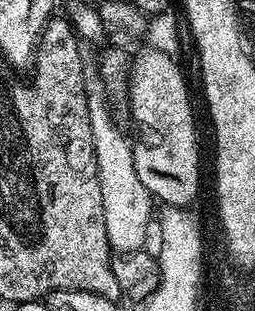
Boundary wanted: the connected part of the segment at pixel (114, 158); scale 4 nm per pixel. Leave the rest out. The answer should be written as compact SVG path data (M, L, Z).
M98 76L86 78L87 110L89 123L93 131L93 147L97 159L97 171L101 183L101 203L105 211L105 231L116 254L137 252L143 249L147 236L145 227L153 220L151 204L153 198L145 183L137 179L137 167L132 142L127 142L124 130L116 125L114 116L109 108L109 98L103 92L103 82Z

